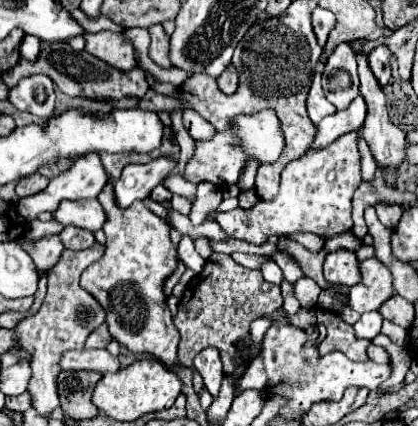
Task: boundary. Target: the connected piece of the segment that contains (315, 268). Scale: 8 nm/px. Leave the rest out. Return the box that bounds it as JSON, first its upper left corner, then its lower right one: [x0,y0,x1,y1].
[276,235,330,289]

